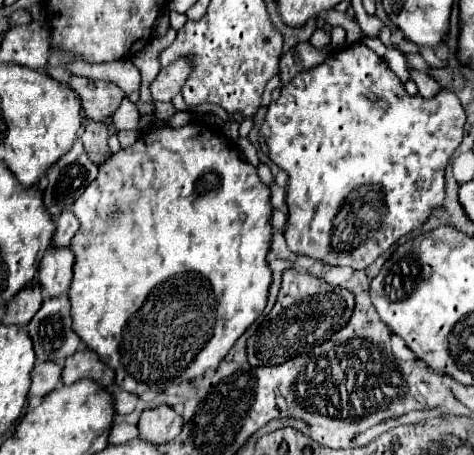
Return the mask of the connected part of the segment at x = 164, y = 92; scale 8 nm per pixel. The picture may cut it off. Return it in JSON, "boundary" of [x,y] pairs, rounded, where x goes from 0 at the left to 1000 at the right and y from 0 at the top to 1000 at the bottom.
{"boundary":[[[376,130],[376,138],[338,152],[333,169],[316,182],[316,204],[325,222],[359,222],[371,204],[380,204],[388,178],[401,165],[401,152],[405,147],[392,130]]]}

